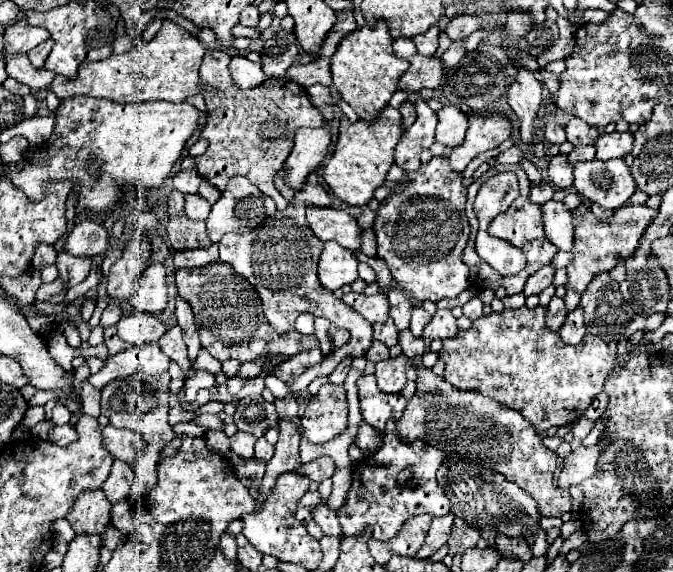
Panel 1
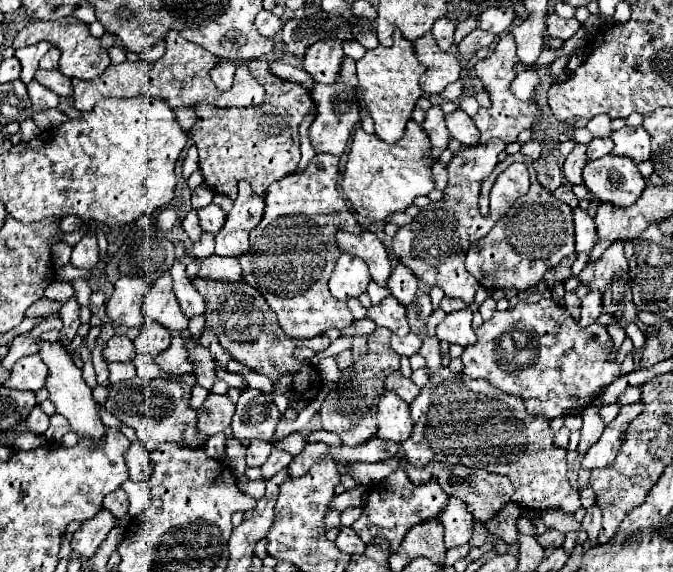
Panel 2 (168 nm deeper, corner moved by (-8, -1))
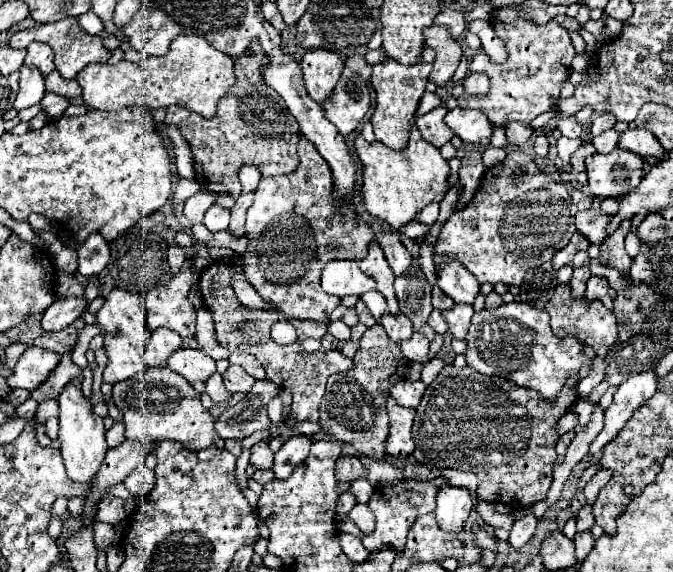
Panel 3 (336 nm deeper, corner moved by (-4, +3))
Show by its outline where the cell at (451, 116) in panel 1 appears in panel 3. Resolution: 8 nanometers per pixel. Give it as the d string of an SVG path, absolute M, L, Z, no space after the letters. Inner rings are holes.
M456 107L448 111L446 115L446 125L458 135L464 143L474 143L474 145L488 145L492 127L484 113L474 111L474 109L462 109Z

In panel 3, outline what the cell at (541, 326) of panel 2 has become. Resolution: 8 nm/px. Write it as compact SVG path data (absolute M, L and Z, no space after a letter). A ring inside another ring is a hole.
M502 303L492 311L474 313L466 333L466 363L468 367L490 375L514 381L520 387L540 393L546 401L554 401L566 379L582 367L592 369L592 359L584 355L584 343L578 337L556 337L544 309L532 309L526 303Z

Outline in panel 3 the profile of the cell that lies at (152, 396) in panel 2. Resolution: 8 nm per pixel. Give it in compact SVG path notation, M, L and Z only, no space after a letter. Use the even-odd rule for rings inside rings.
M168 367L146 369L140 377L112 385L112 403L122 411L126 423L126 437L138 441L158 441L170 439L182 443L186 449L200 451L212 445L218 435L214 431L214 419L206 407L200 403L200 393L176 375Z

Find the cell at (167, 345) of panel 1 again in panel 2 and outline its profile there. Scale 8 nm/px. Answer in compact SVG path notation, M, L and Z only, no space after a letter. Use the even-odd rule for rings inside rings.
M192 339L188 341L188 353L194 361L194 369L196 369L196 381L206 389L212 391L214 383L216 383L216 371L214 371L214 361L208 349L196 345Z

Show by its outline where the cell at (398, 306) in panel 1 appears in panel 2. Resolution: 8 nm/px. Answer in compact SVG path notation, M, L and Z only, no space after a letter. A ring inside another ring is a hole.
M398 263L388 279L388 289L392 291L392 295L402 303L402 305L410 305L414 301L414 293L418 289L418 279L416 275L402 263Z

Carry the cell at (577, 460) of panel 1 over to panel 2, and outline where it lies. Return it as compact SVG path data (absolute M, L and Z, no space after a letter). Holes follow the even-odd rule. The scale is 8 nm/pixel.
M636 401L636 403L632 403L632 405L622 407L620 413L618 413L618 417L616 417L612 423L606 425L600 441L588 449L588 453L586 453L584 459L582 459L582 467L586 467L586 469L602 469L602 467L606 467L608 463L612 463L614 457L616 457L616 453L618 453L620 447L622 447L620 437L622 437L624 429L626 429L626 427L630 425L630 421L632 421L634 417L638 417L642 411L644 411L644 403L642 403L642 401Z

